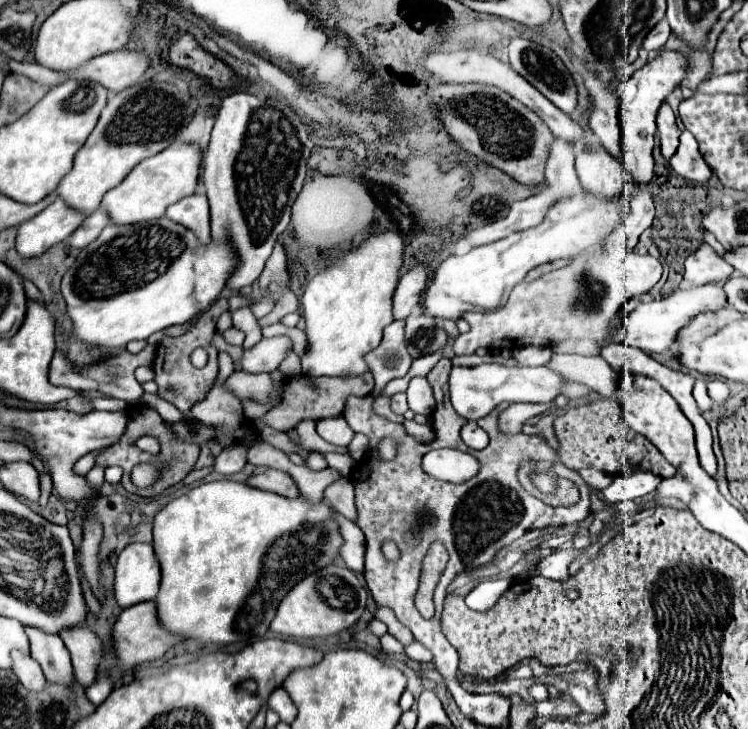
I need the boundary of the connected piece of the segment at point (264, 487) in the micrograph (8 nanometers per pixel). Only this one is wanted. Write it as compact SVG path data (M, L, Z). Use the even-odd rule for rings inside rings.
M267 469L267 471L261 473L261 475L249 477L249 479L247 479L247 485L249 485L249 487L255 487L255 489L261 489L261 491L277 493L277 495L287 497L287 499L295 499L295 497L299 495L297 485L293 483L293 479L291 479L287 473L277 471L277 469Z

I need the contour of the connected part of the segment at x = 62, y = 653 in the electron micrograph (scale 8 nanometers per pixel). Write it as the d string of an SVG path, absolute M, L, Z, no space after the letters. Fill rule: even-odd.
M25 625L25 635L29 637L31 657L41 665L45 677L53 683L71 683L73 667L69 651L65 649L59 635L49 635L37 627Z

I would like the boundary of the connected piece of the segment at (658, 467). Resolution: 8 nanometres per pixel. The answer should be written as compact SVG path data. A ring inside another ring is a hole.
M595 399L577 407L569 407L563 415L559 415L553 423L555 435L559 439L557 457L569 469L585 469L593 467L603 473L617 473L621 465L641 467L645 471L653 471L659 477L671 477L673 467L661 455L661 451L643 435L631 431L621 419L621 407L613 399Z

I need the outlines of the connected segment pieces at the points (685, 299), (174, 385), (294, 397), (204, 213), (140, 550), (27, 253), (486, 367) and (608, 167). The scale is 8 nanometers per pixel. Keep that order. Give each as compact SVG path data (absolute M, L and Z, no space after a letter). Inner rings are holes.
M703 285L703 287L695 287L695 289L677 289L675 293L671 293L665 299L641 303L637 309L629 311L625 321L623 321L623 327L615 329L611 341L625 343L629 347L647 351L649 355L663 353L675 345L675 335L677 335L679 327L685 327L699 311L715 311L715 307L725 307L725 305L727 305L727 301L725 301L723 289L719 285Z
M219 297L207 311L201 313L201 317L197 319L197 323L181 337L165 337L159 347L157 347L157 355L155 355L155 361L153 361L153 369L155 369L155 383L159 385L159 395L163 399L167 399L169 403L173 403L179 411L189 411L197 401L203 401L211 383L215 381L217 377L217 349L209 345L213 333L215 333L215 319L227 311L227 299ZM197 347L207 347L207 353L209 353L209 363L203 367L203 369L195 369L189 361L193 349Z
M371 373L367 375L361 375L361 377L351 377L351 379L335 379L335 377L327 377L327 379L313 379L315 381L315 389L309 387L307 383L303 381L287 381L285 387L287 387L287 395L283 395L283 403L275 405L271 409L271 413L267 413L263 417L263 421L267 425L271 425L273 429L277 431L283 431L283 433L289 433L297 427L299 421L305 421L305 419L313 419L313 421L321 421L321 419L331 419L331 417L339 417L343 413L343 407L345 407L345 399L347 395L359 395L359 397L365 397L371 393L373 389L373 379L371 379Z
M189 195L171 207L167 207L167 217L187 229L191 229L201 245L211 243L209 233L209 207L205 195Z
M149 543L127 545L115 565L113 595L119 607L153 601L159 591L159 565Z
M55 199L39 215L19 225L15 249L23 257L39 257L49 247L65 241L83 221L85 215L71 211L63 199Z
M483 363L475 367L453 367L449 377L449 393L455 411L467 421L477 421L493 411L499 403L547 403L553 401L567 379L549 367L507 367L499 363Z
M603 147L581 151L575 159L575 167L587 193L603 199L615 199L623 193L623 165L611 159Z

